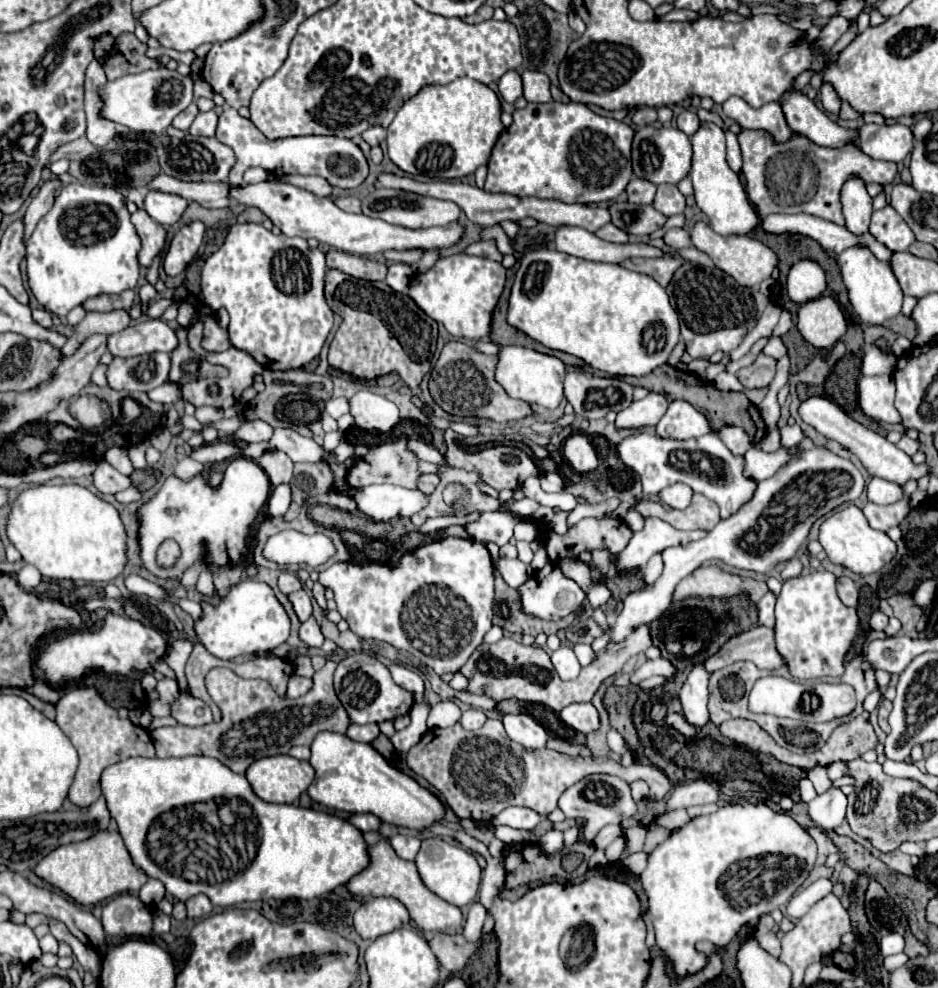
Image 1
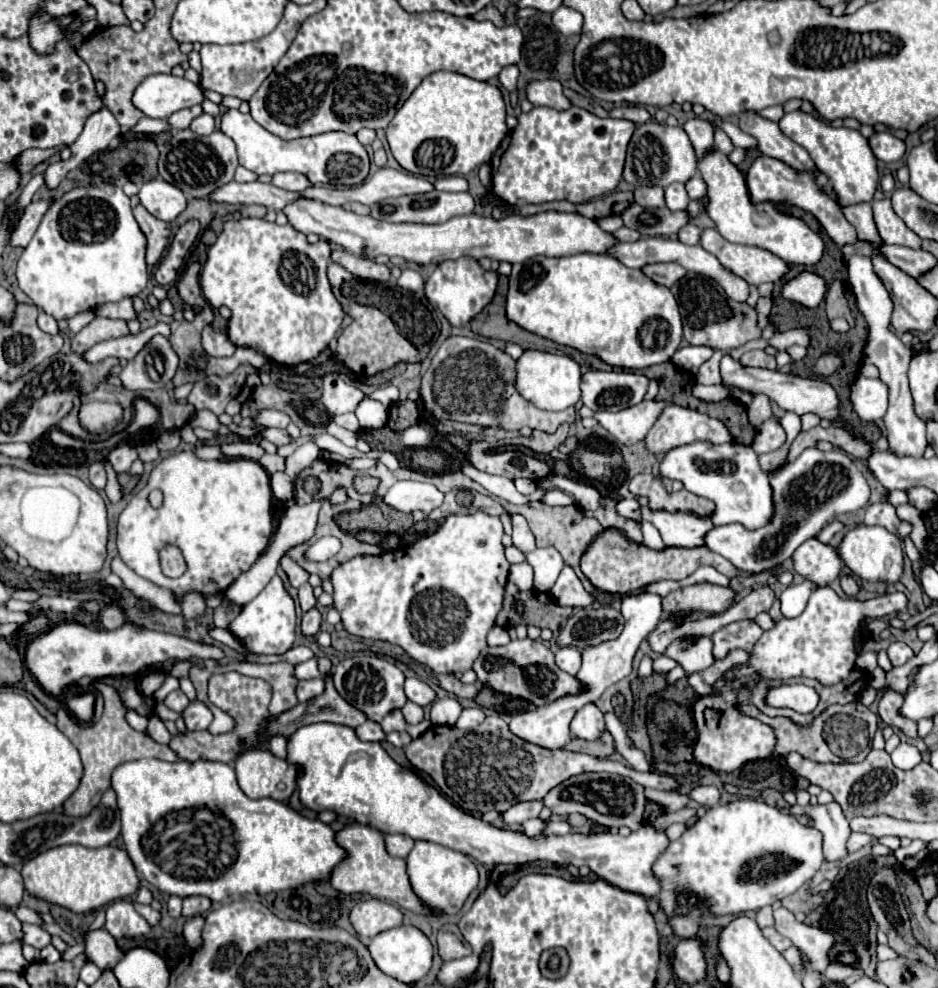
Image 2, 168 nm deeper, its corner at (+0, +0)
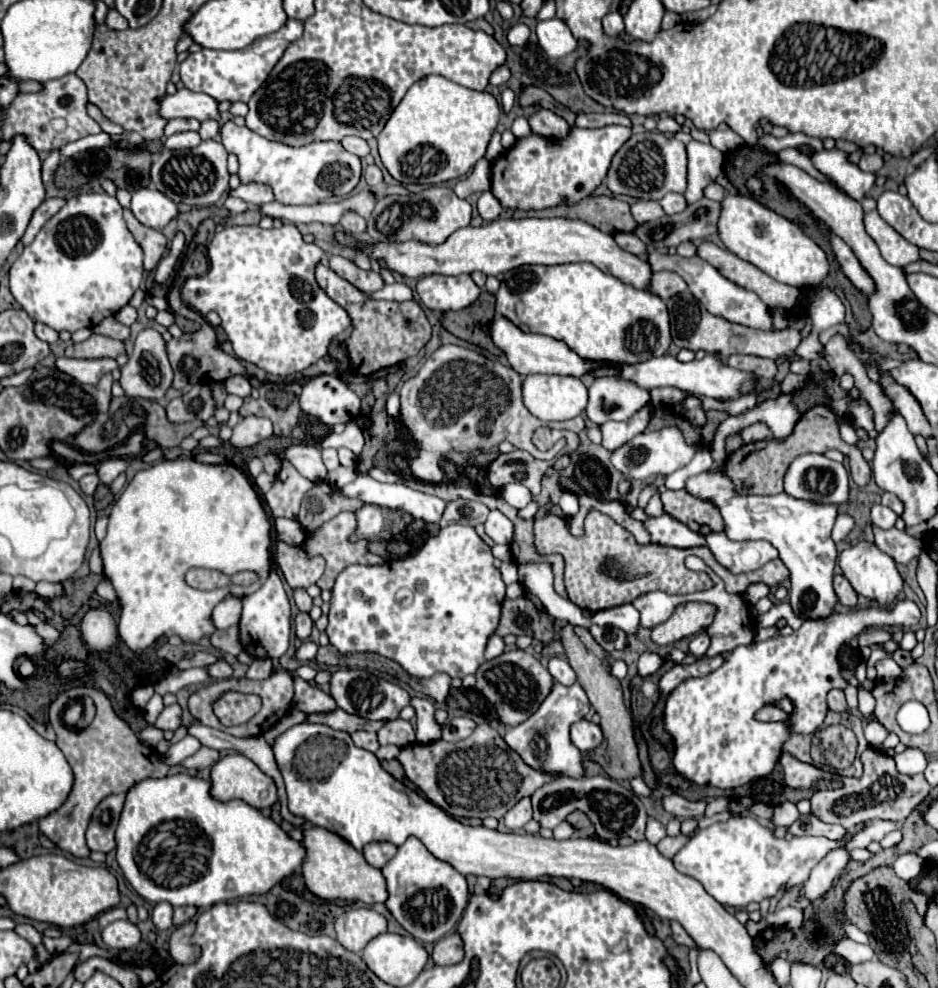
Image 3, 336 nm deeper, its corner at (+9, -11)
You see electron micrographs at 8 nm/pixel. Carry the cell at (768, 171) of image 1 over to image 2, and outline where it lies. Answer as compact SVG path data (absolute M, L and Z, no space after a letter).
M759 156L759 158L755 158L755 162L751 164L751 168L747 172L747 186L749 186L749 192L751 192L751 200L755 204L769 200L769 202L787 202L787 204L799 206L799 208L811 212L819 220L819 224L827 230L827 234L831 236L831 240L839 248L843 248L847 244L855 244L855 240L857 240L855 228L851 228L851 224L845 220L845 216L839 210L837 202L831 200L827 194L823 194L819 190L819 186L815 184L813 174L809 174L809 172L797 172L797 170L785 166L783 162L775 160L775 158Z

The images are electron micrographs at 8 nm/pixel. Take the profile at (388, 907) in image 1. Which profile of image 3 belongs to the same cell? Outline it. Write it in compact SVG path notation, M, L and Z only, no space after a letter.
M352 909L336 919L338 941L354 953L360 953L370 939L386 933L386 919L374 909Z

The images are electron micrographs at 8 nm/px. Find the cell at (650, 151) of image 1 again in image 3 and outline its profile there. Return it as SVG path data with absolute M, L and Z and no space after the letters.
M644 131L632 135L614 155L606 175L606 185L616 195L634 199L662 199L666 193L686 191L686 149L678 139L660 131Z

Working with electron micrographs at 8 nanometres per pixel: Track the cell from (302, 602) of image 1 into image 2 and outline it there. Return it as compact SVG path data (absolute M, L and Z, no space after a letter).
M309 582L303 584L303 586L299 588L299 604L301 604L303 612L311 610L311 608L315 606L315 602L317 602L317 598L313 596L313 588L311 588L311 584L309 584Z

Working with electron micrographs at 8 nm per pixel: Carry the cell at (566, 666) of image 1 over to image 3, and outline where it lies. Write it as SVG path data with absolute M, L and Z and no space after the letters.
M552 657L548 663L548 671L554 677L554 681L562 683L562 685L572 685L576 681L576 673L570 667L568 659L560 659L560 657Z

